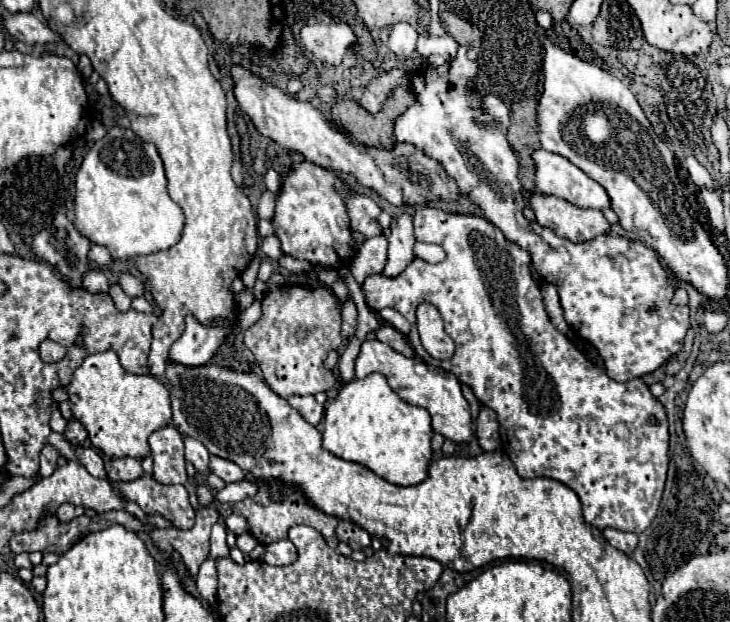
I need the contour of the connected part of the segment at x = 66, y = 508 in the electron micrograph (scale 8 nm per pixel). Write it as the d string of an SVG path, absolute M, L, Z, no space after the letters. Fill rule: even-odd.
M63 503L59 509L57 509L57 519L61 521L61 523L69 523L71 519L75 519L75 517L79 517L79 515L83 515L83 507L75 507L75 505L71 505L71 503Z

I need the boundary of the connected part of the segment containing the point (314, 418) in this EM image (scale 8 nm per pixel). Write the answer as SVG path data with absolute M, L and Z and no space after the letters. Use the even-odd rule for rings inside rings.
M293 395L287 401L289 401L289 405L293 409L297 409L305 417L307 423L311 423L311 425L319 425L321 423L321 419L323 419L323 405L319 405L313 395L305 395L305 397Z

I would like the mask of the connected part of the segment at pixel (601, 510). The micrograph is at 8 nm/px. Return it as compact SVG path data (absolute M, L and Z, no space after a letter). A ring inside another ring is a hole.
M423 207L417 209L413 227L415 239L439 243L445 249L445 259L435 265L415 259L395 279L387 279L385 275L367 277L363 283L367 305L377 311L383 307L397 309L411 323L409 339L415 353L427 365L453 373L473 389L481 405L497 413L503 449L521 477L551 477L571 487L581 499L585 523L599 531L607 527L631 533L645 531L659 509L669 465L669 433L663 405L649 393L649 387L641 379L629 379L627 383L609 379L603 369L589 363L551 325L541 291L531 277L529 253L517 243L507 241L493 223L477 215L451 215L441 209ZM419 303L431 303L439 309L445 331L455 341L455 355L449 361L435 361L421 347L415 327L415 309Z

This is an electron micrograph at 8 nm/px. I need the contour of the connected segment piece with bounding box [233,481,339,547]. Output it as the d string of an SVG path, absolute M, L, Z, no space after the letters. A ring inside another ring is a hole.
M257 481L259 485L259 493L255 497L247 497L239 503L233 505L233 513L243 515L249 523L249 533L261 543L261 545L269 545L273 541L281 541L287 539L287 531L293 525L309 525L313 529L317 529L329 547L337 547L339 539L335 535L335 527L337 527L337 519L325 515L323 511L315 509L313 505L307 503L307 499L303 497L303 493L297 487L291 487L287 483L281 481Z

